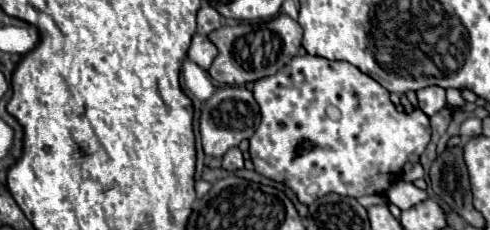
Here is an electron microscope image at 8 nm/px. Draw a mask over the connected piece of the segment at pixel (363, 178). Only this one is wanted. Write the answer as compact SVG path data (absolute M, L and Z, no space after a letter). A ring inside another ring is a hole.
M297 55L275 75L255 81L253 97L261 107L261 125L249 139L249 155L255 171L267 179L285 183L305 205L327 193L349 197L383 195L389 185L399 179L405 161L417 163L431 139L431 123L421 109L413 109L411 113L399 113L391 103L389 91L385 87L381 87L375 79L345 61ZM333 69L345 69L343 81L341 77L331 77L335 75Z

